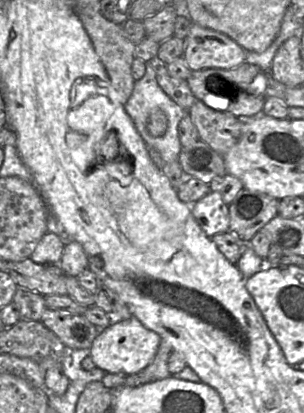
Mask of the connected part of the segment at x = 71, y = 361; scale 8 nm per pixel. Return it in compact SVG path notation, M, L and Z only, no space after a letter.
M62 347L59 351L54 352L57 363L69 380L69 384L73 383L75 387L85 387L88 383L94 381L102 381L105 371L96 367L92 370L85 370L81 367L81 361L90 355L90 349L74 349L70 347Z

